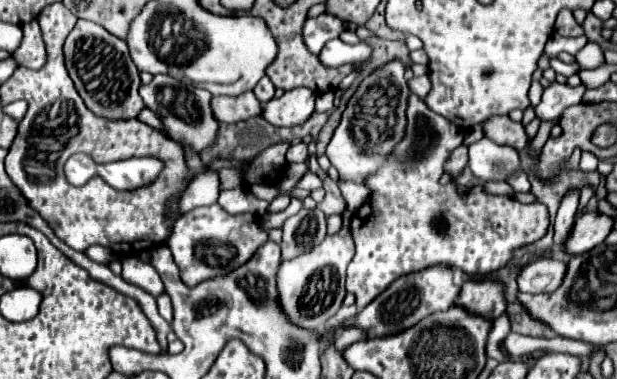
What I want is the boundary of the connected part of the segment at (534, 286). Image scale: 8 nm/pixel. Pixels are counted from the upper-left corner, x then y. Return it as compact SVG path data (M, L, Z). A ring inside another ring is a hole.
M540 258L528 262L518 274L518 290L528 294L540 294L546 290L556 290L566 274L566 264L554 258Z

